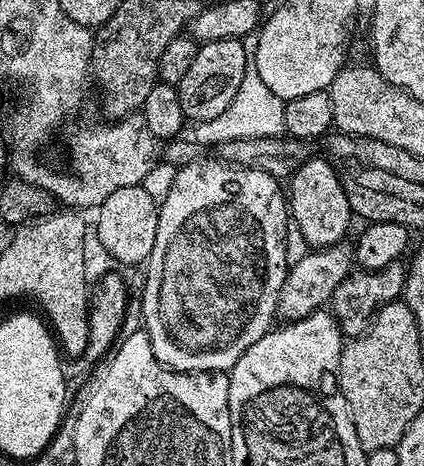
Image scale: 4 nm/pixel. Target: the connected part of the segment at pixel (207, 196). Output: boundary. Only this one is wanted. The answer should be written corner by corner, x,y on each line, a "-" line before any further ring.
213,156
207,158
178,169
175,180
171,184
171,192
167,192
167,200
159,204
155,248
151,248
151,256
143,270
145,276
143,328
149,334
155,360
159,360
168,370
181,370
184,374
198,374
201,370
228,372
239,360
239,356
243,356
243,352
247,352
247,348
255,344
255,340
269,333
277,318
279,292
283,288
285,274
291,265
291,258
285,255
285,225
287,227
290,225
291,215
282,183
265,171
233,166
230,163
220,162

